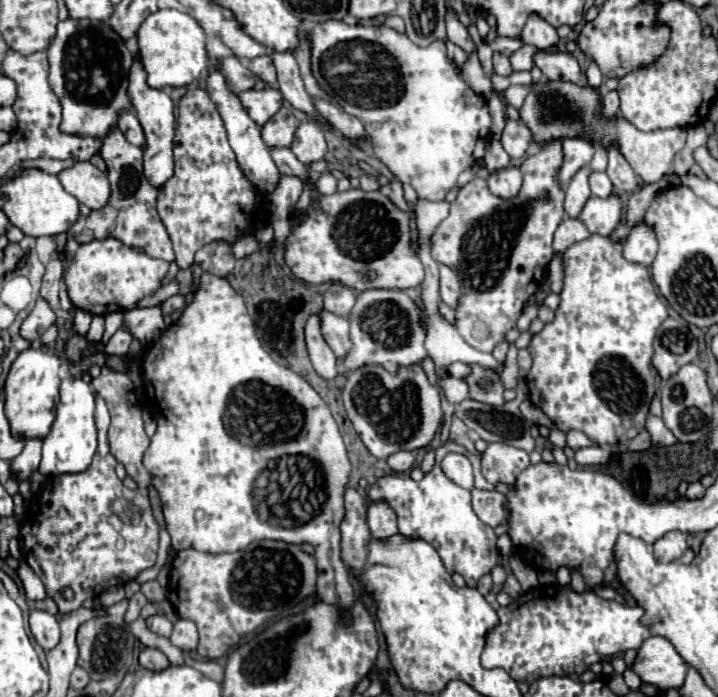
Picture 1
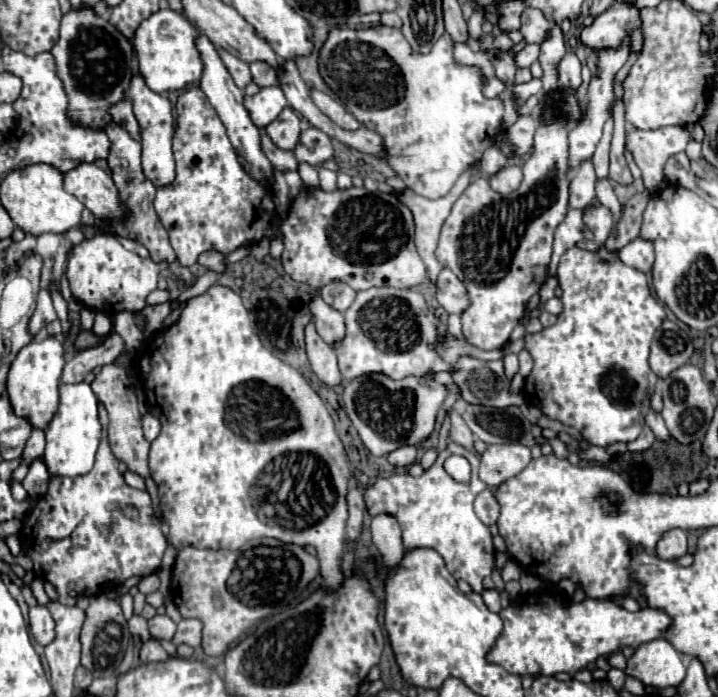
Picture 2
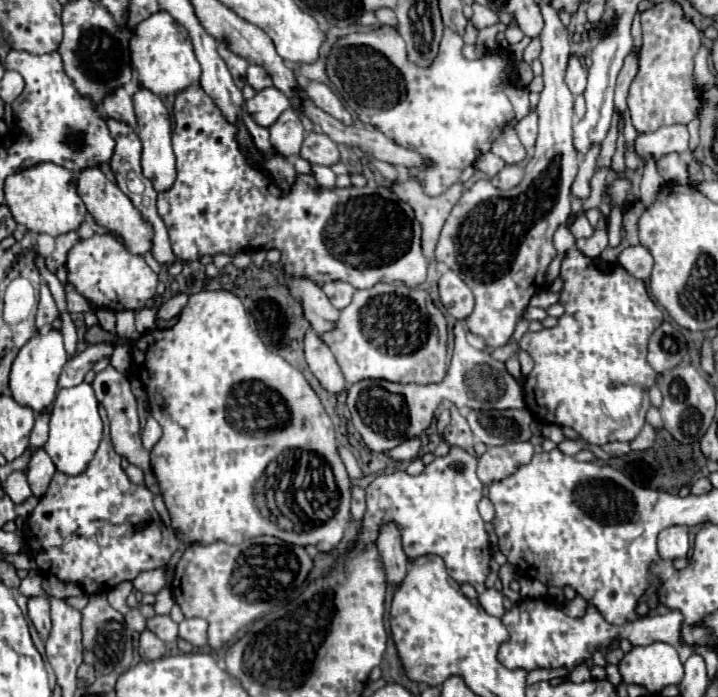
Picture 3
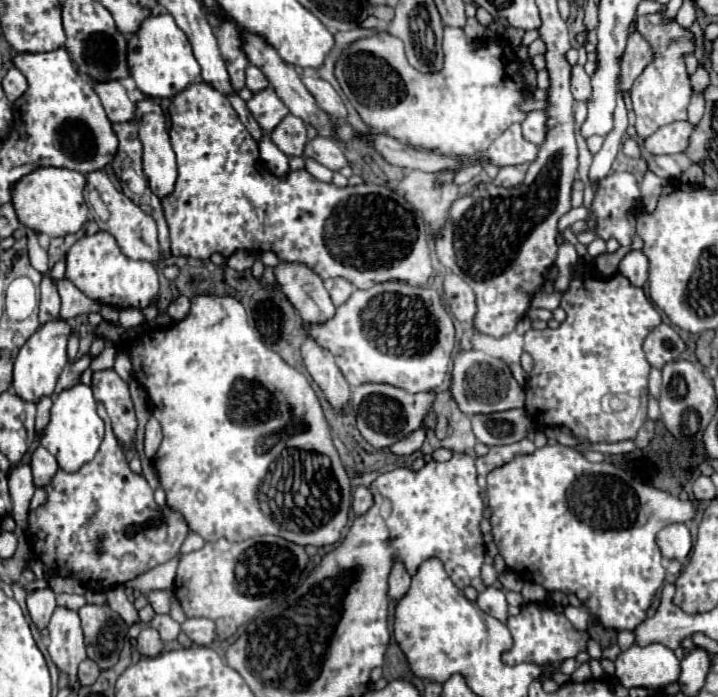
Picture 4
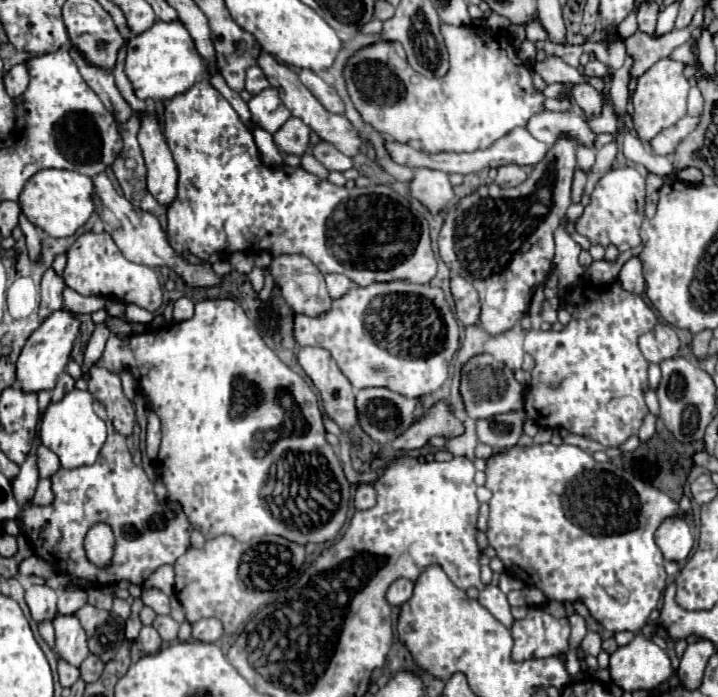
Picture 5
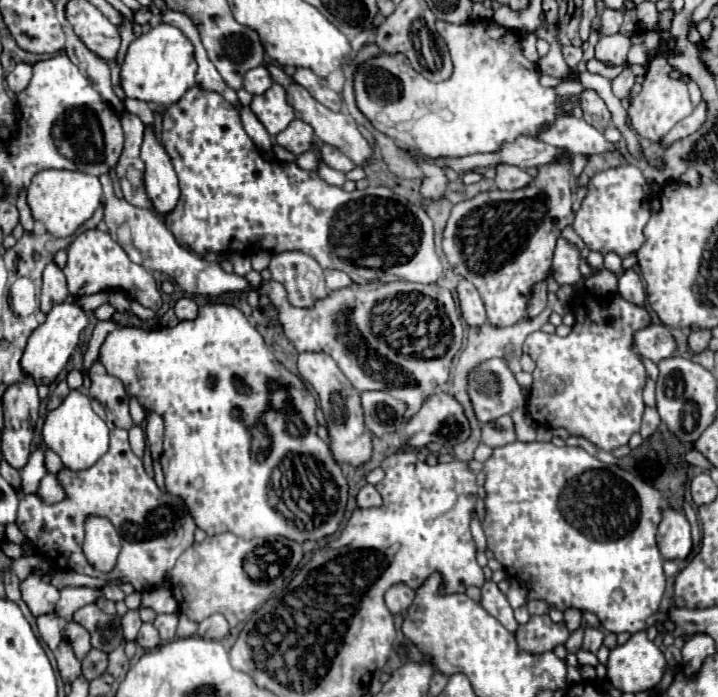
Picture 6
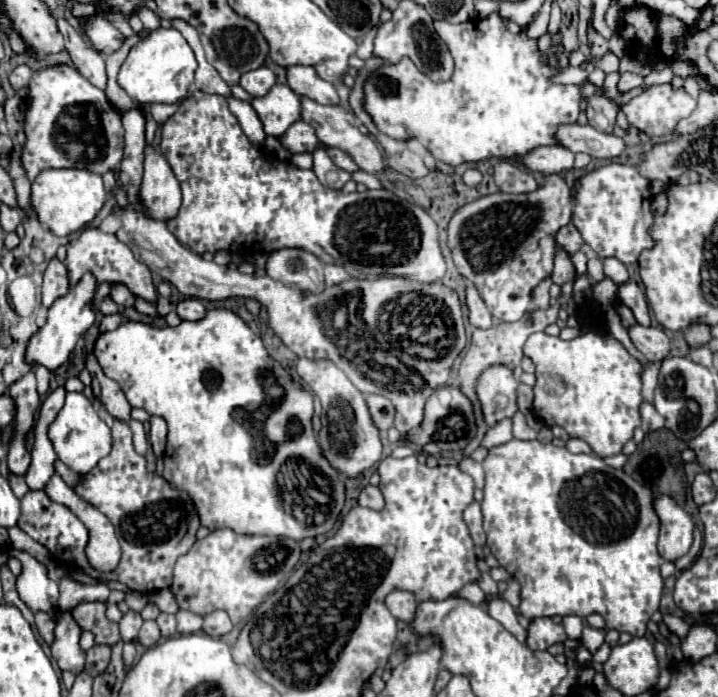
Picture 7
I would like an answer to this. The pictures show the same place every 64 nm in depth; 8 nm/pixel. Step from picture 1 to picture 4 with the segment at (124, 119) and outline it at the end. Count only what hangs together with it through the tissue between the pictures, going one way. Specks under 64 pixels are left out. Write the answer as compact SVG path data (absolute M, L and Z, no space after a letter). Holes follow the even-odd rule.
M108 82L108 84L92 84L96 94L100 96L100 102L110 118L110 122L130 122L134 120L136 106L128 98L126 90L120 82Z

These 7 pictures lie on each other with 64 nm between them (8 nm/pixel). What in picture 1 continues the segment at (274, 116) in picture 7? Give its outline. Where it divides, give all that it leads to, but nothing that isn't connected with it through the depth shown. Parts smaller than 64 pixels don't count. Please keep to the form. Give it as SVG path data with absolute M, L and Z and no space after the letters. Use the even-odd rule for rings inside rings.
M276 88L246 90L240 92L238 98L242 102L242 108L248 112L248 116L254 120L256 126L262 126L266 120L270 120L282 106L282 96Z

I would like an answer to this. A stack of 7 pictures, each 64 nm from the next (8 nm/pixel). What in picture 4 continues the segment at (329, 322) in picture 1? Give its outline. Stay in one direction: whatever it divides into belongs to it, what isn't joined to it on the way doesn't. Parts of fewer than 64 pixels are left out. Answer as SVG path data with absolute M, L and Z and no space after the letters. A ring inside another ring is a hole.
M282 262L276 266L276 280L306 324L322 324L336 314L322 278L308 266Z

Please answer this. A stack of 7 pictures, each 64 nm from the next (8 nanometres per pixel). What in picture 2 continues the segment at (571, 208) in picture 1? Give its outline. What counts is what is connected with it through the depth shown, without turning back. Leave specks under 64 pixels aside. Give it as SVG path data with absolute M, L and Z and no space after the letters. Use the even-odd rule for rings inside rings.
M586 160L584 164L578 166L576 174L570 180L570 202L568 202L568 206L584 210L594 200L594 182L596 182L594 166L590 160Z

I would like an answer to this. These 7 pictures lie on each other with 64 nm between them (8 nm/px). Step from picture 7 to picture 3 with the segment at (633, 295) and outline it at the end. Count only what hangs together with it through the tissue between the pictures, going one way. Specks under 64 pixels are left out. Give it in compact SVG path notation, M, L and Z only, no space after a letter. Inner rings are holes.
M642 244L638 246L628 246L622 250L622 254L618 256L618 262L632 274L632 276L640 276L642 280L648 280L654 258L650 254L650 250Z

